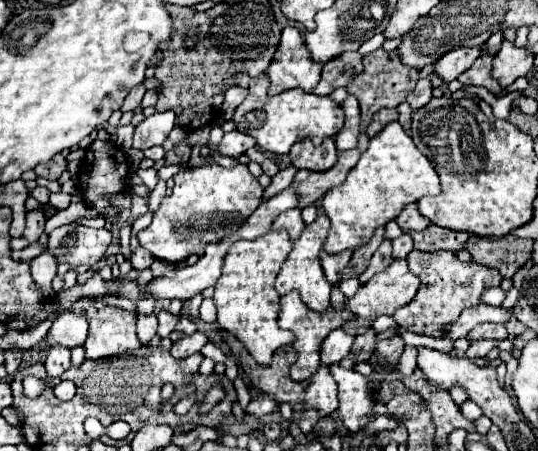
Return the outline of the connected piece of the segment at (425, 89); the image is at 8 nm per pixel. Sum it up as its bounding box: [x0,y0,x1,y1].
[406,77,434,109]

